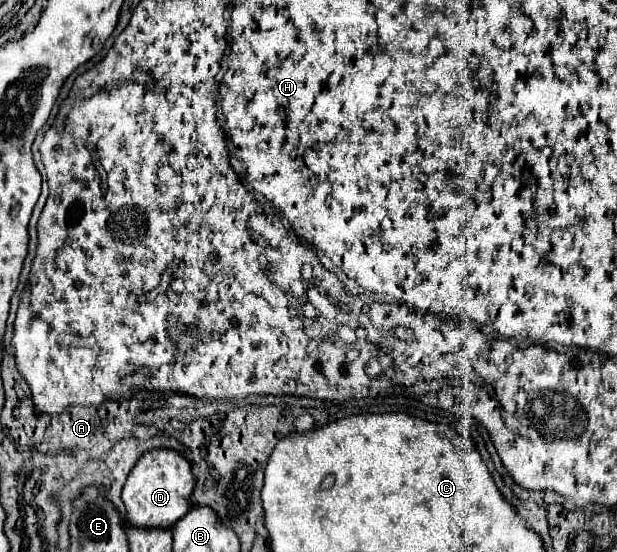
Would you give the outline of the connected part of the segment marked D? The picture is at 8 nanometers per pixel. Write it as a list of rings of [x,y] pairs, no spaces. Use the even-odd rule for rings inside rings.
[[[148,450],[128,474],[122,490],[126,504],[126,522],[138,528],[172,528],[192,506],[190,498],[194,492],[196,478],[190,462],[176,450]]]

